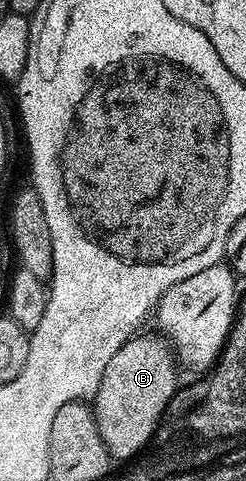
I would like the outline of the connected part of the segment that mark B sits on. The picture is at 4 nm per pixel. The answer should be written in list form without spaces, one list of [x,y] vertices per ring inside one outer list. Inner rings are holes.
[[[142,335],[131,336],[112,358],[108,358],[98,391],[92,397],[92,411],[100,438],[104,438],[104,446],[115,461],[136,455],[150,439],[155,439],[154,431],[180,388],[171,345],[161,335]]]

